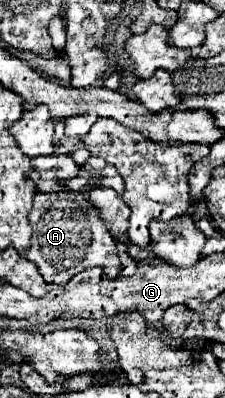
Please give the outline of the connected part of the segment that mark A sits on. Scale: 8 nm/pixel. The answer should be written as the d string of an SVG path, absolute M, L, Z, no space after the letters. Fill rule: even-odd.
M37 192L33 198L33 210L29 214L29 222L33 228L33 246L27 258L39 268L45 282L51 284L67 284L75 274L83 272L85 268L103 266L108 278L119 276L120 260L117 254L115 240L107 232L105 224L97 216L97 210L87 204L87 200L79 202L75 208L69 210L47 210L47 194Z

